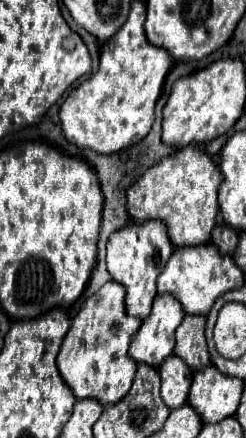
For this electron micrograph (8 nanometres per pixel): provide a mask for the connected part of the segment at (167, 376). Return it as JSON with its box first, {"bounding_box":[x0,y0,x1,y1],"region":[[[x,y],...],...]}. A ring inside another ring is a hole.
{"bounding_box":[160,356,192,410],"region":[[[168,356],[160,366],[160,378],[164,404],[170,410],[184,406],[192,384],[192,370],[178,356]]]}

